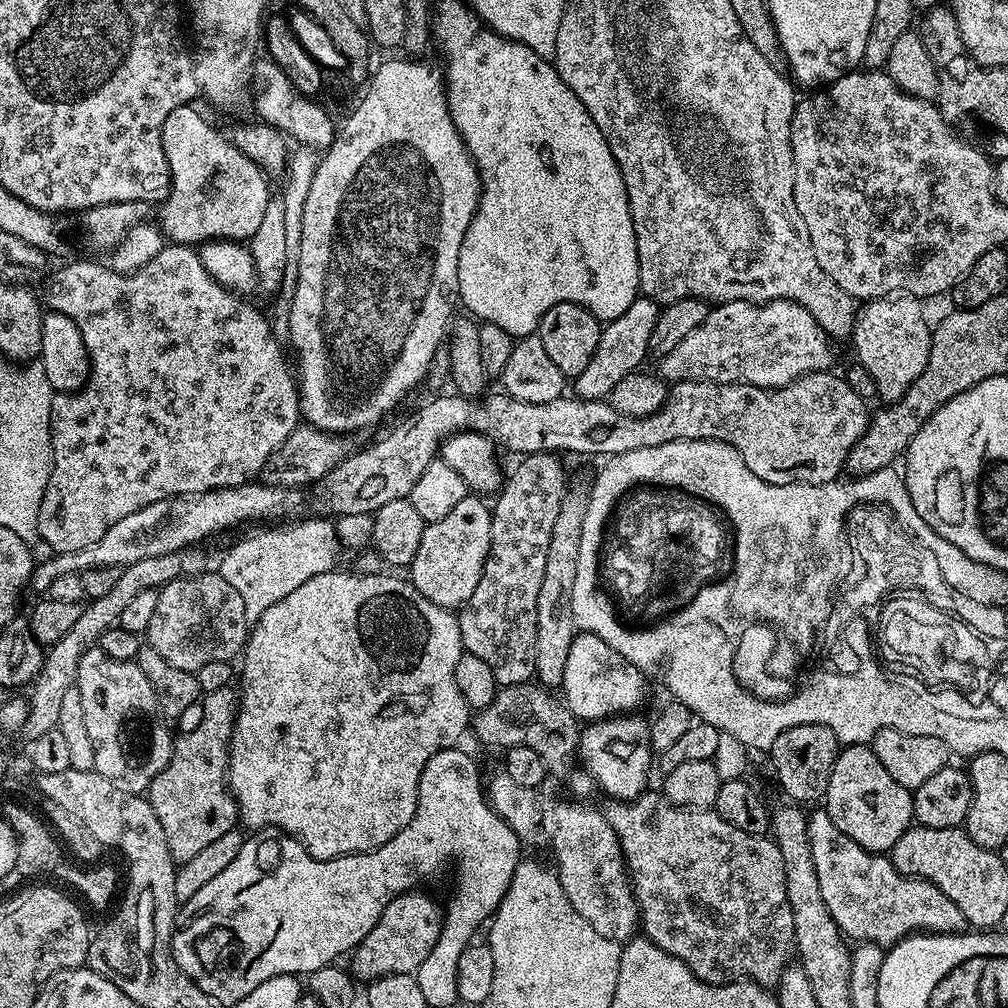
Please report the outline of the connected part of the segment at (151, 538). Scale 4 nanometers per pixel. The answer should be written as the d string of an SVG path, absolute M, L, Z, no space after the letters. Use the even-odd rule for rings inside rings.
M249 482L242 486L233 488L215 488L209 492L200 492L196 496L172 496L168 500L159 500L150 506L142 506L142 510L134 510L134 514L126 514L126 518L114 522L98 542L90 542L90 546L82 546L82 550L73 552L62 552L53 555L53 560L44 560L35 565L32 569L32 579L30 581L31 591L47 593L48 588L62 574L71 572L82 573L88 568L101 568L102 566L114 566L121 569L134 562L142 562L145 558L158 558L162 554L174 554L183 548L191 548L204 542L207 536L212 536L215 532L222 532L226 528L232 528L235 524L242 524L246 520L270 520L272 522L275 516L282 516L290 511L292 507L300 500L301 493L291 488L279 488L270 486L263 482Z

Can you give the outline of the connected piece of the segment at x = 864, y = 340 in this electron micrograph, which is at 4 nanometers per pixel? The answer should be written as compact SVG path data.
M907 294L869 300L859 305L850 344L856 347L856 360L872 379L881 401L901 400L910 386L926 370L932 345L932 328L924 317L919 299Z

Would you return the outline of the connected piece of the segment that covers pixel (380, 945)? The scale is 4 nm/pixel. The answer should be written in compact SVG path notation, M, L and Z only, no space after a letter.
M424 890L403 892L382 910L382 918L366 934L366 938L351 953L350 971L357 981L371 982L381 976L416 974L436 951L436 943L444 925L441 901L427 896Z

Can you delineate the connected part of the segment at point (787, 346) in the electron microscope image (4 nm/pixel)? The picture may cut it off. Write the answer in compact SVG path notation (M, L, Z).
M735 300L729 304L716 304L709 311L708 316L704 320L702 326L698 326L698 330L694 330L694 334L686 334L686 338L682 338L682 342L678 342L678 346L674 346L674 350L670 350L670 354L666 354L659 361L659 375L665 381L675 382L677 380L709 380L715 384L749 384L750 386L758 386L759 388L781 388L790 382L794 382L800 376L806 376L810 372L827 372L833 367L832 365L832 347L834 341L822 330L822 326L818 326L818 322L814 322L814 314L810 314L810 310L806 310L802 306L798 306L798 302L793 300L771 300L765 304L751 304L745 300Z

